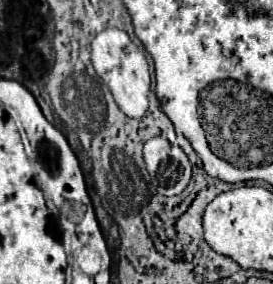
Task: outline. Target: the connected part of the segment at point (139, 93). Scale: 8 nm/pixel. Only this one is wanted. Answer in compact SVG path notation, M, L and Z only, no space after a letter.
M105 29L91 43L91 61L97 75L109 85L119 109L129 117L143 117L147 111L147 95L151 87L149 63L139 47L123 29Z

